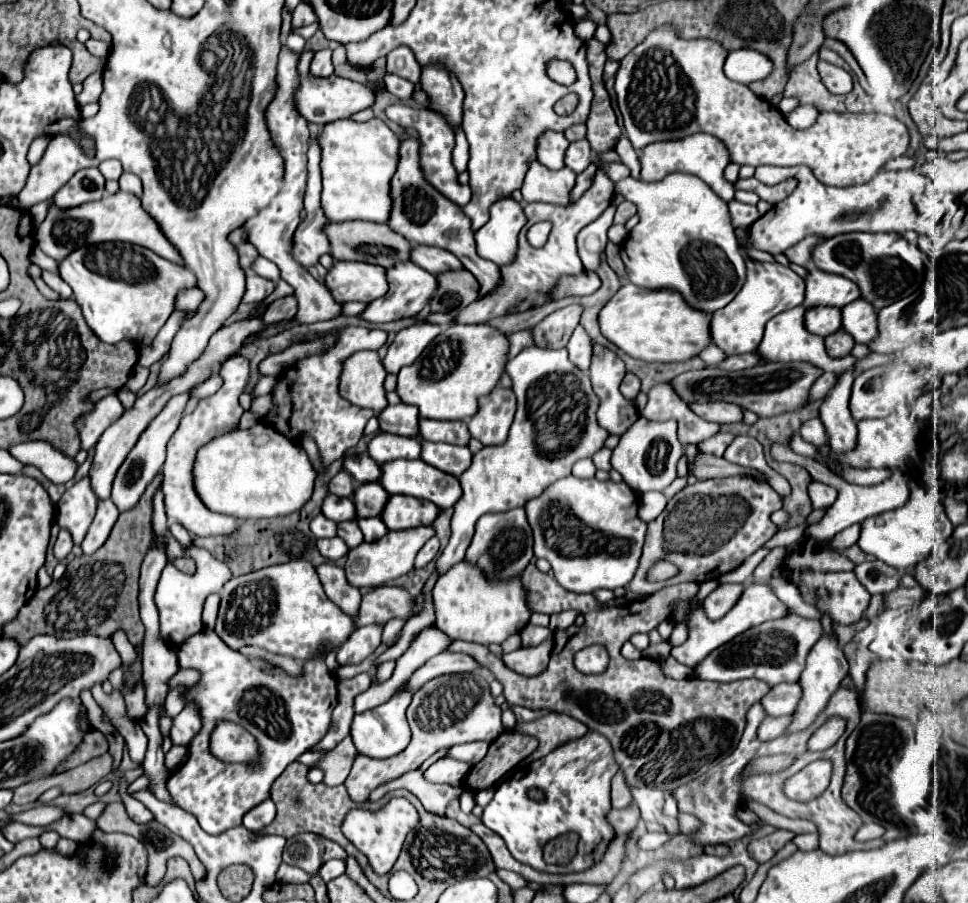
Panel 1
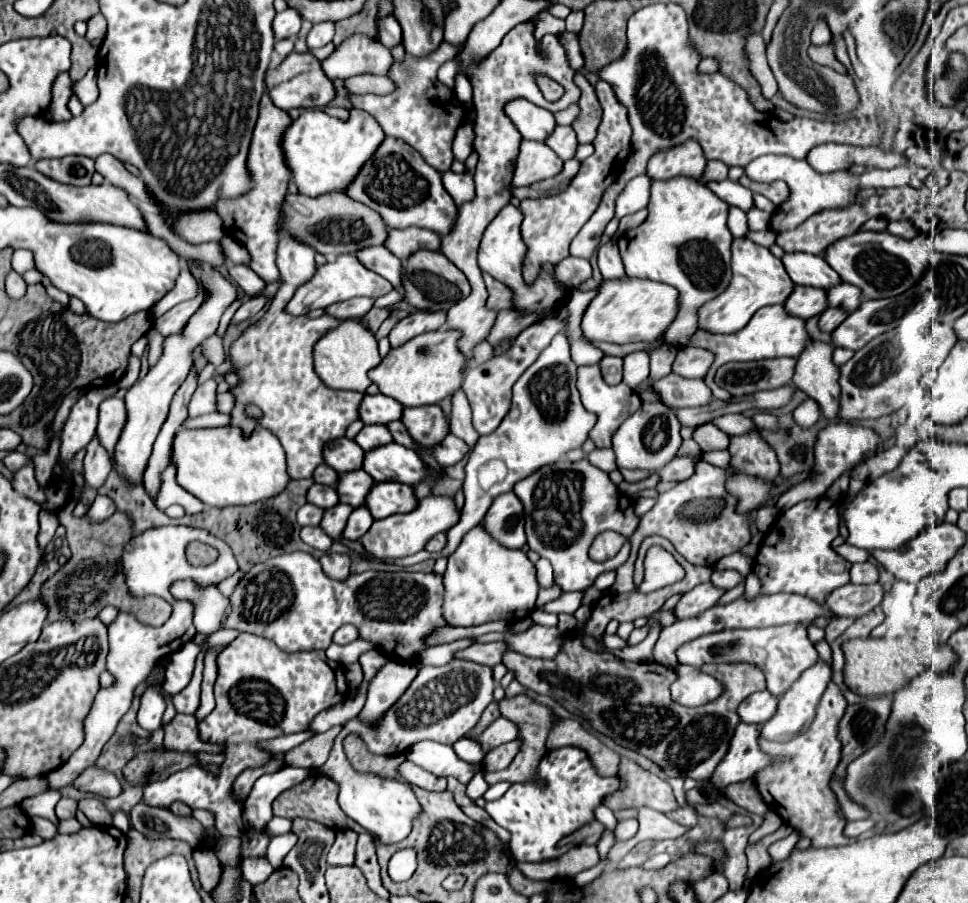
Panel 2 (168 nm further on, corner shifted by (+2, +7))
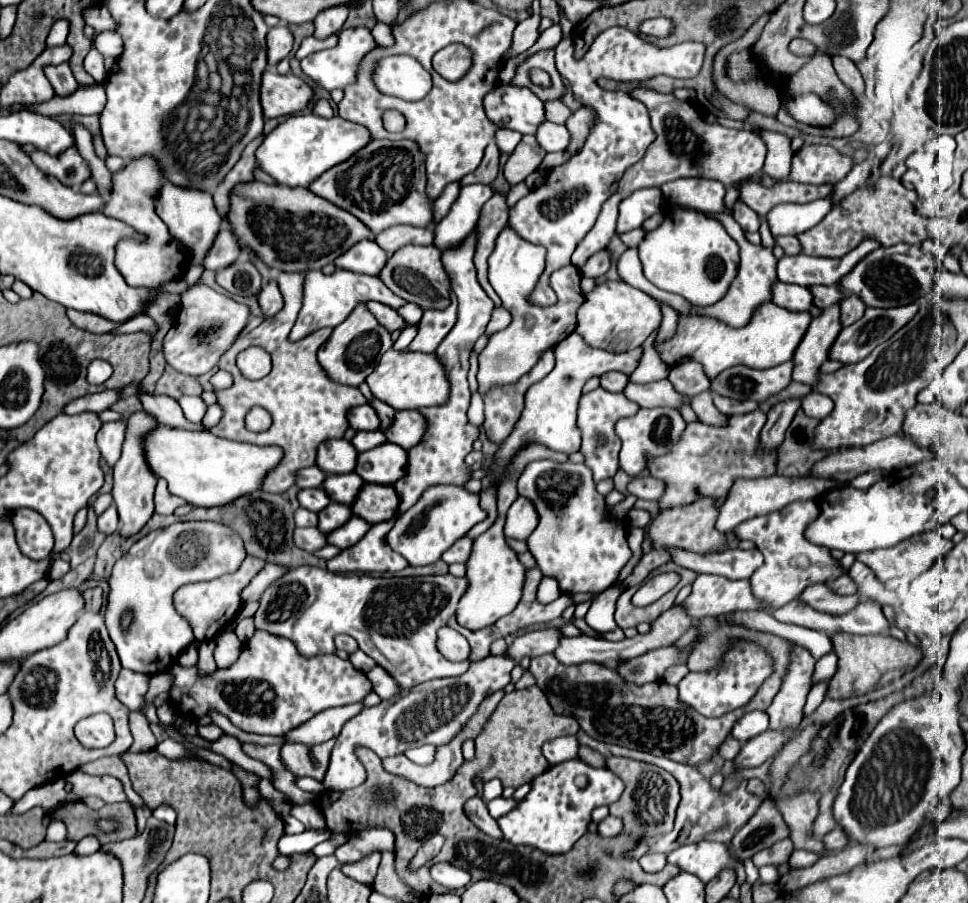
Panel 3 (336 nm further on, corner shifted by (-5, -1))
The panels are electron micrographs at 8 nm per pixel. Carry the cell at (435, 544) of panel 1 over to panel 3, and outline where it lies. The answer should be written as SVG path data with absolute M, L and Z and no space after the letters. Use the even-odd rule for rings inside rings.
M461 538L457 540L445 554L443 554L443 560L447 564L453 564L453 562L467 562L469 556L471 556L471 548L473 548L473 538Z

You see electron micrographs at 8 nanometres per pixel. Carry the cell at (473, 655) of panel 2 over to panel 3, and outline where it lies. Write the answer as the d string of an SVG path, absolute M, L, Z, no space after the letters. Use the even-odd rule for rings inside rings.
M541 628L541 630L533 630L533 632L527 632L525 636L519 636L515 638L515 642L509 646L507 654L511 658L515 658L517 662L523 658L523 656L541 656L541 654L547 654L547 652L553 652L557 646L559 646L559 640L563 638L561 630L559 628Z

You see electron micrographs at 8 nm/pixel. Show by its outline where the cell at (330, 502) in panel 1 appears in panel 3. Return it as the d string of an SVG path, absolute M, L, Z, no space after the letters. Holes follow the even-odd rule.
M309 488L309 490L299 490L297 500L301 508L307 508L311 512L319 512L319 508L325 508L331 500L327 500L327 494L323 488Z

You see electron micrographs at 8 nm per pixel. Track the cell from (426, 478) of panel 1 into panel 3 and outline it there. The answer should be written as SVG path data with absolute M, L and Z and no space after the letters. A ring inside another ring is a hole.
M391 442L357 454L355 472L373 484L395 484L395 480L405 476L407 452Z

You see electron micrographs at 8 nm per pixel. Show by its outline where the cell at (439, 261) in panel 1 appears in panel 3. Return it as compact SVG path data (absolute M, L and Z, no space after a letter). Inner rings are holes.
M391 226L375 236L375 242L391 256L403 244L433 244L431 240L433 228L417 228L417 226Z

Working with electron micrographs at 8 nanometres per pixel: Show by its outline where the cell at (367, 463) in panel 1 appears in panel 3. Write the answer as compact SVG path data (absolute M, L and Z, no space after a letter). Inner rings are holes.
M327 440L319 444L317 448L317 458L315 464L325 472L325 474L347 474L353 472L355 468L355 448L347 440Z

